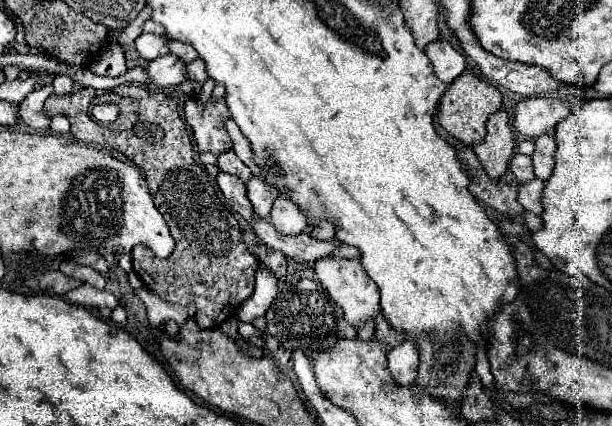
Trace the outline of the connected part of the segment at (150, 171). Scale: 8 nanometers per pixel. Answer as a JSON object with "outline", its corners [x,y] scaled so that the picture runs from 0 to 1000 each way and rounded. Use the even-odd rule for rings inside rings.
{"outline":[[[203,195],[186,209],[186,216],[196,225],[216,228],[222,237],[225,251],[225,289],[219,293],[219,303],[212,308],[186,308],[180,317],[173,317],[173,298],[167,298],[150,270],[147,270],[147,242],[154,232],[154,209],[131,209],[121,223],[108,223],[108,228],[78,228],[72,242],[72,265],[78,275],[88,275],[95,265],[108,265],[111,284],[114,284],[114,312],[137,336],[154,336],[163,340],[173,322],[173,336],[186,336],[190,354],[203,359],[206,369],[212,369],[212,378],[235,397],[239,425],[242,425],[242,444],[245,458],[258,486],[258,495],[275,514],[275,528],[281,538],[281,556],[288,566],[284,589],[271,603],[271,608],[242,608],[232,603],[229,585],[216,585],[216,617],[219,617],[219,636],[222,646],[235,660],[235,669],[245,683],[255,683],[265,702],[278,707],[278,711],[294,711],[294,716],[320,716],[320,739],[317,754],[324,758],[324,768],[330,772],[350,772],[356,768],[363,754],[382,744],[382,735],[392,725],[392,716],[412,697],[415,688],[415,641],[425,627],[422,608],[405,589],[405,580],[395,570],[395,547],[389,533],[386,509],[376,500],[376,491],[369,481],[363,481],[353,439],[343,430],[340,406],[320,387],[317,378],[317,354],[314,354],[314,336],[310,336],[310,317],[304,308],[304,289],[294,279],[291,265],[291,246],[278,223],[268,218],[255,218],[255,214],[239,214],[242,204]],[[248,293],[261,293],[268,303],[268,326],[255,331],[248,317]]]}

